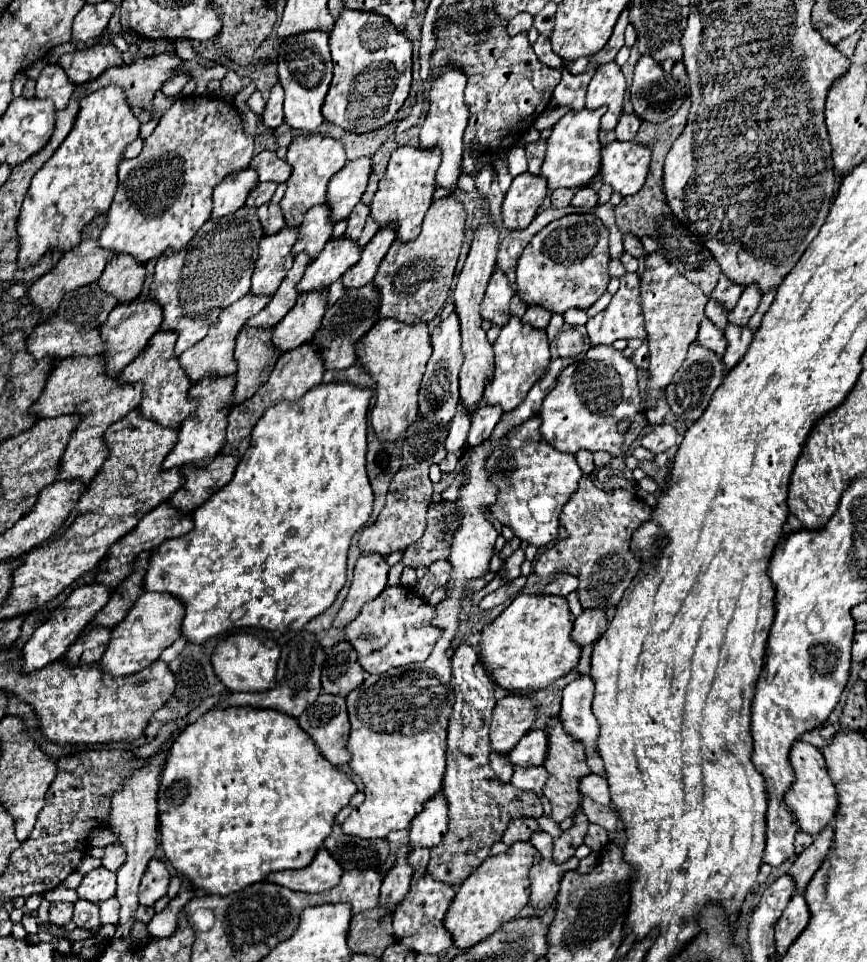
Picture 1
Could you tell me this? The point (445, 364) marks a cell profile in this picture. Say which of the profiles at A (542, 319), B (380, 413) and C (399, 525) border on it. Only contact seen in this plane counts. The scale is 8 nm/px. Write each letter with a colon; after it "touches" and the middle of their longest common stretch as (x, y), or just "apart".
A: apart
B: touches (423, 375)
C: touches (432, 423)

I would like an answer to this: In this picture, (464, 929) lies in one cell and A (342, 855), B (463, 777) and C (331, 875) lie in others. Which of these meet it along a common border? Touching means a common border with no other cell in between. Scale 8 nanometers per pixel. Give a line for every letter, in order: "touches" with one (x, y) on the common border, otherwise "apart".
A: apart
B: touches (473, 870)
C: apart

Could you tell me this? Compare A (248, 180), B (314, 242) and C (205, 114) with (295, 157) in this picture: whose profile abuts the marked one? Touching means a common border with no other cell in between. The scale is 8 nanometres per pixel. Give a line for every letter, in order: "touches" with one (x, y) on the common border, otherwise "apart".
A: apart
B: touches (308, 210)
C: apart

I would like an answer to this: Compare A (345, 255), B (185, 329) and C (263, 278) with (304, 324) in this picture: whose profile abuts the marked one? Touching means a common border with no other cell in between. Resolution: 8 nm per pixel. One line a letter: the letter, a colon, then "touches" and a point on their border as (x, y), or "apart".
A: touches (313, 292)
B: apart
C: apart

